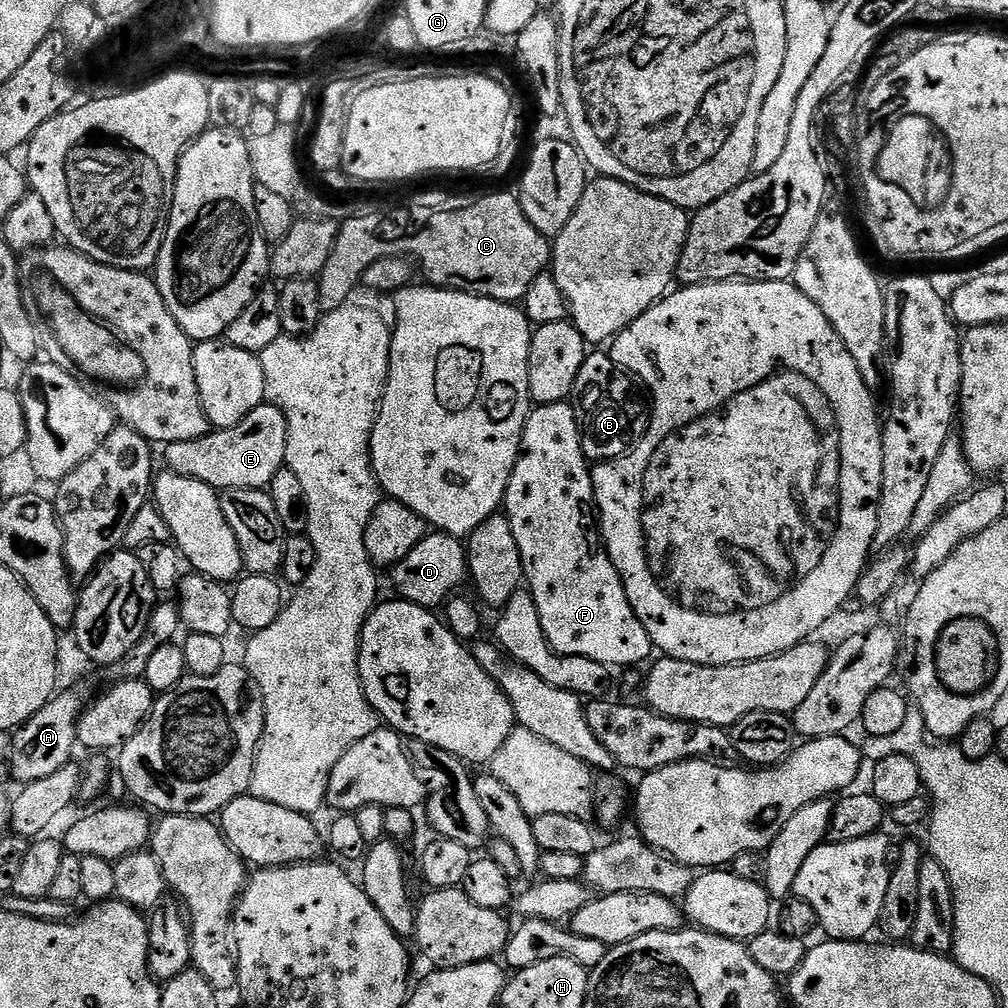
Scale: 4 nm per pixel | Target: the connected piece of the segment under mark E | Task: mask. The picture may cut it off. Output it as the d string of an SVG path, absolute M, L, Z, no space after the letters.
M262 403L242 418L238 426L209 430L202 438L190 442L174 442L163 449L167 471L180 476L206 482L217 490L230 488L267 489L274 474L285 467L288 427L286 418L278 406Z

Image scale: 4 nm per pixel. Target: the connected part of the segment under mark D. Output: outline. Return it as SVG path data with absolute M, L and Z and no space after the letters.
M429 531L402 562L394 569L396 575L395 595L402 600L409 600L423 608L439 609L457 591L460 583L465 583L468 576L468 554L461 537L445 532Z

